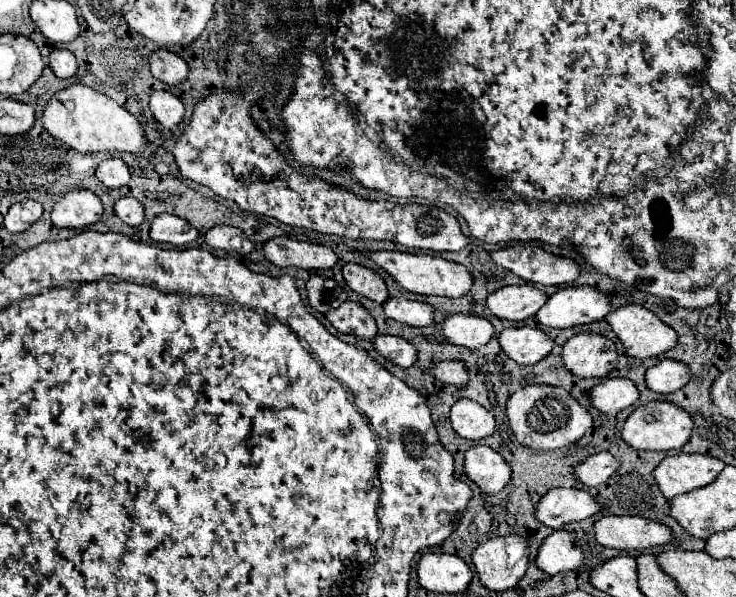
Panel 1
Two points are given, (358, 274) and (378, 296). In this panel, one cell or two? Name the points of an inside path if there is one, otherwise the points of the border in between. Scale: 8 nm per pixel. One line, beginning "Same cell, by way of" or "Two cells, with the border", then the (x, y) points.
Same cell, by way of (368, 277)

